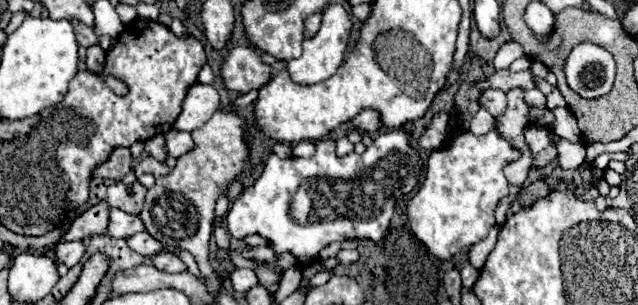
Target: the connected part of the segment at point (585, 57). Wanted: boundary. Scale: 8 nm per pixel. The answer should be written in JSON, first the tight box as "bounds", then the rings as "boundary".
{"bounds":[564,41,616,99],"boundary":[[[584,41],[576,45],[564,61],[568,87],[586,99],[598,99],[612,91],[616,65],[604,47]]]}

